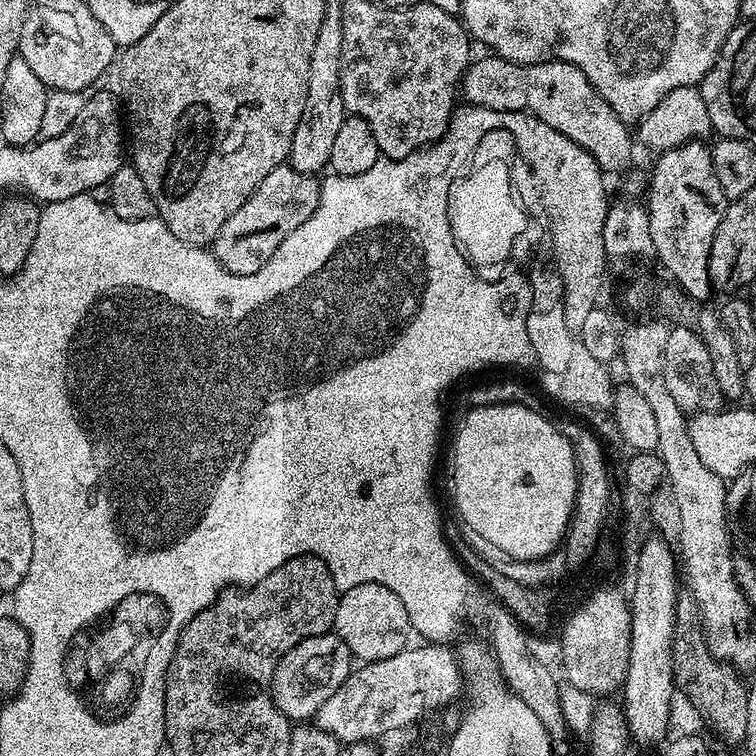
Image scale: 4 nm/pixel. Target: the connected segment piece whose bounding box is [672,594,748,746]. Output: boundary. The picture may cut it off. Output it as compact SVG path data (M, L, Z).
M684 594L676 601L676 637L672 647L672 669L676 679L675 687L684 691L684 696L704 715L704 720L728 744L743 745L746 734L746 702L748 701L748 685L745 677L731 664L715 656L704 637L704 627L700 625L700 613L696 611L696 603L691 595Z

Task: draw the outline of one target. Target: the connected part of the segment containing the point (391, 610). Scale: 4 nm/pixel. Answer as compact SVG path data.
M366 582L340 592L338 610L332 627L337 636L346 642L357 661L381 660L398 654L409 643L410 625L402 598L381 584Z

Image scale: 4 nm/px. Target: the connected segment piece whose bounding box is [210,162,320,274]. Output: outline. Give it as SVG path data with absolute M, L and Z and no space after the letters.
M287 162L282 163L270 170L270 174L262 178L258 190L250 194L250 198L230 214L230 218L226 218L222 230L218 230L210 245L210 251L226 270L234 274L254 274L270 262L274 250L282 246L282 238L294 234L294 230L310 218L319 201L320 180L315 175L294 170Z

